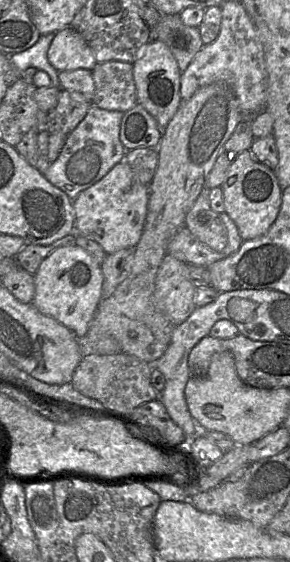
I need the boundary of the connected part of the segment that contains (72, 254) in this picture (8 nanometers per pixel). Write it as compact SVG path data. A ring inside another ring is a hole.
M78 245L58 247L41 262L34 274L34 283L32 304L71 330L77 338L84 338L101 301L101 265Z

